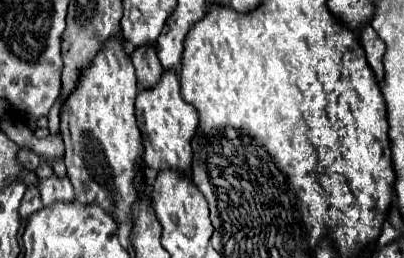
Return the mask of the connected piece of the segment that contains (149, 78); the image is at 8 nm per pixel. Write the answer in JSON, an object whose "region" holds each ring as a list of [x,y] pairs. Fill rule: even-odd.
{"region":[[[155,47],[153,49],[135,49],[131,53],[131,61],[135,65],[135,75],[137,75],[139,87],[143,87],[143,89],[155,87],[163,75],[161,63],[157,61]]]}

